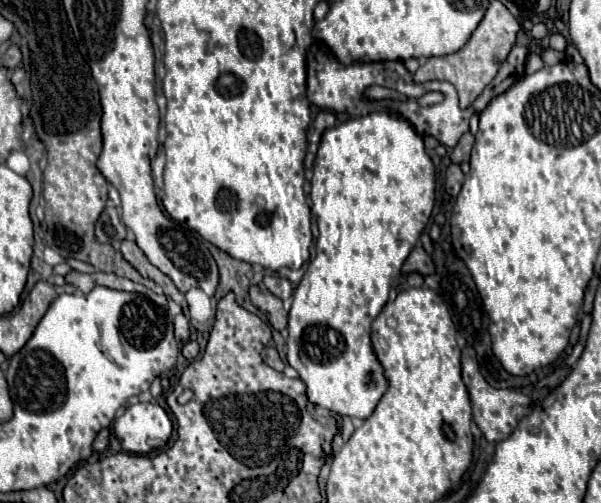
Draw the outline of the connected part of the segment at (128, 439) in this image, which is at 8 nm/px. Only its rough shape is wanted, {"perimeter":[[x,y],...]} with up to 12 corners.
{"perimeter":[[154,402],[136,403],[114,421],[128,453],[164,447],[172,429]]}

